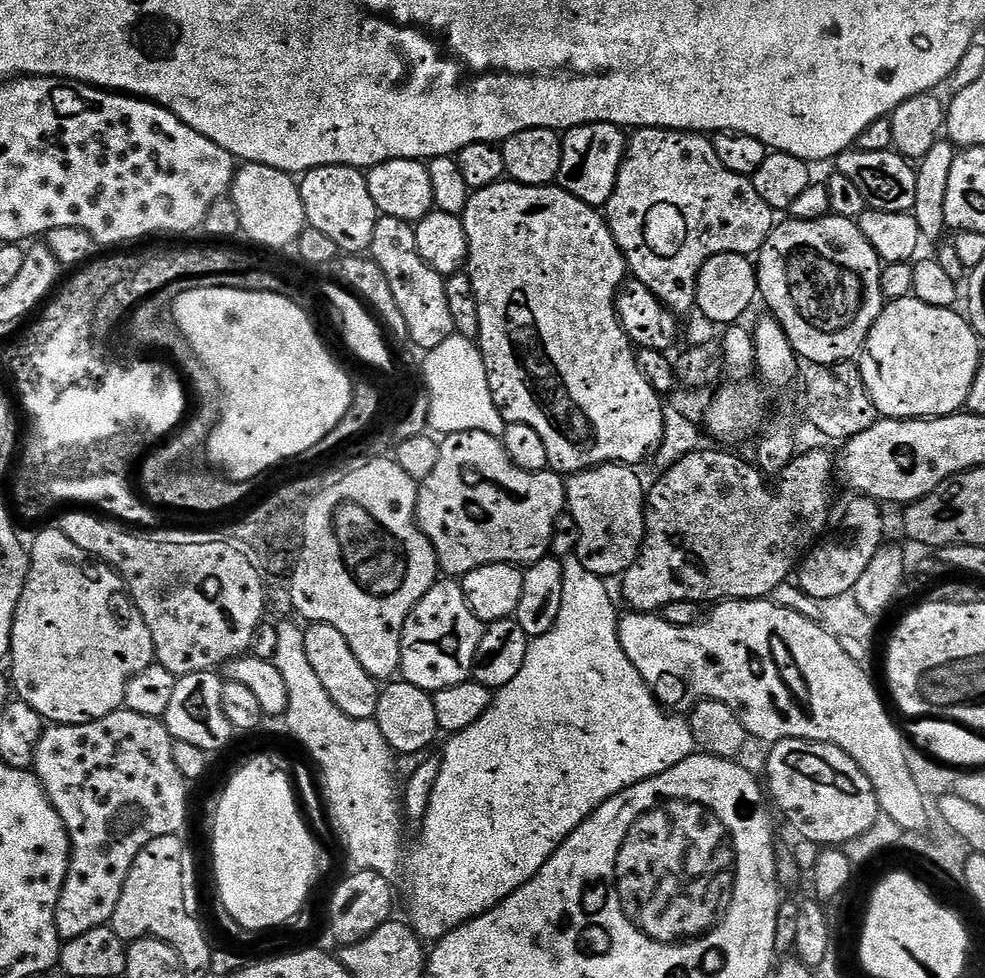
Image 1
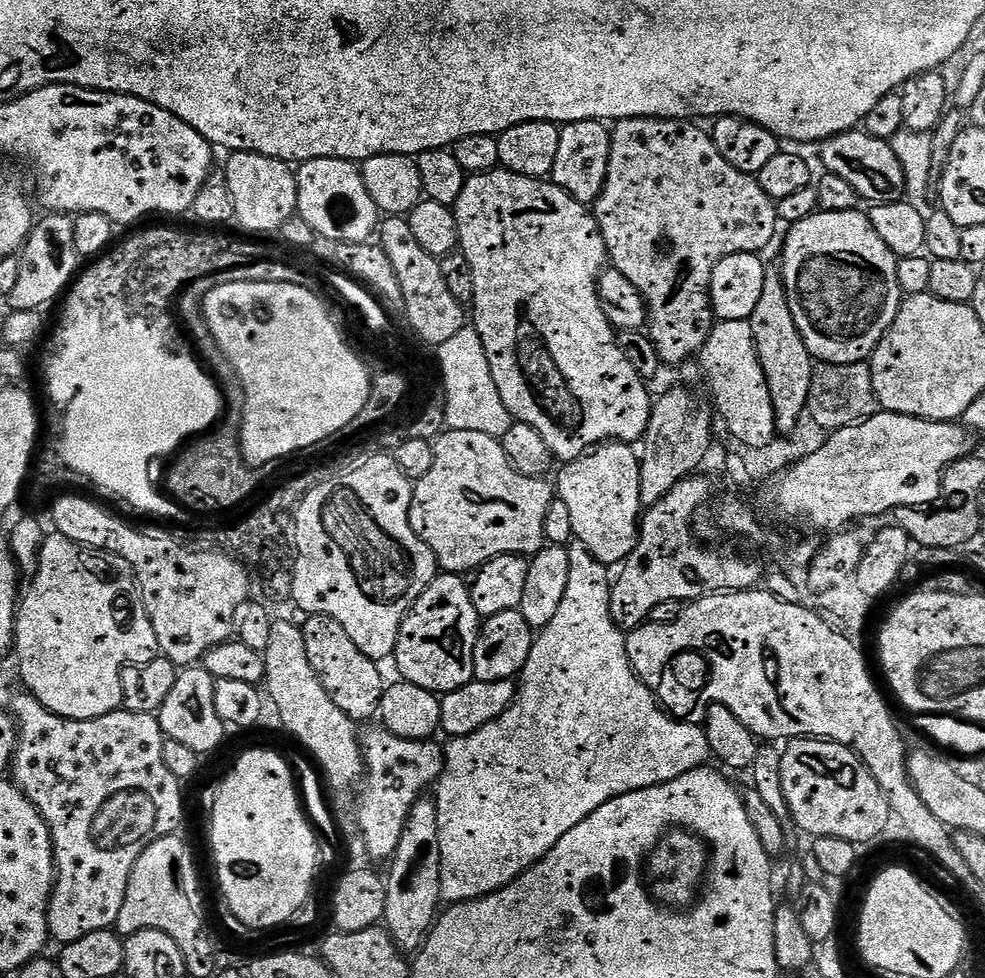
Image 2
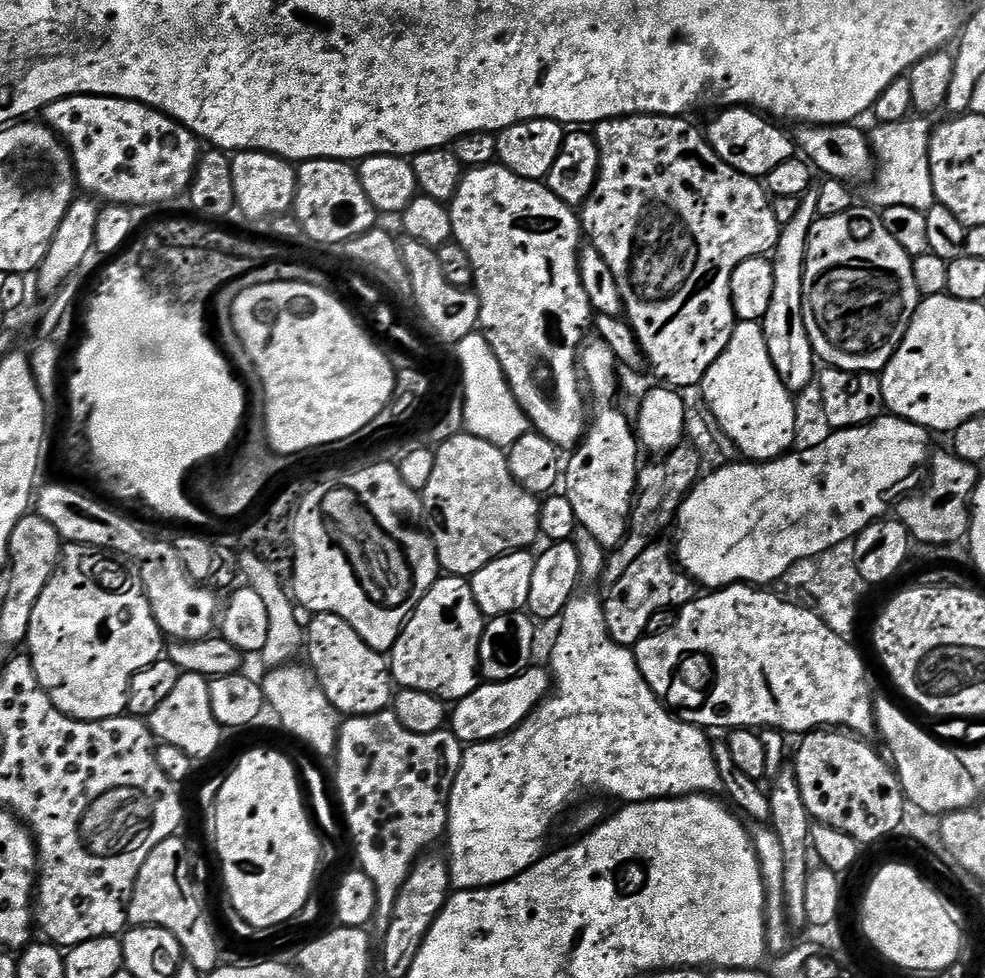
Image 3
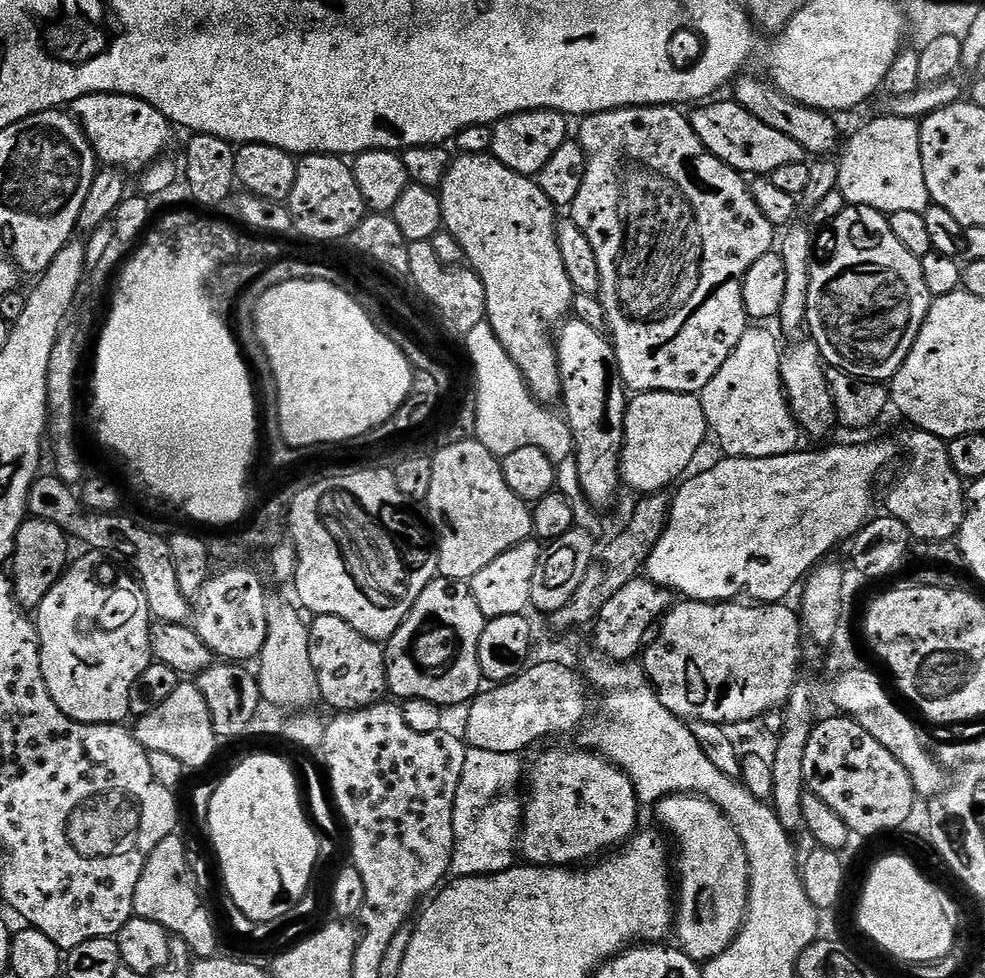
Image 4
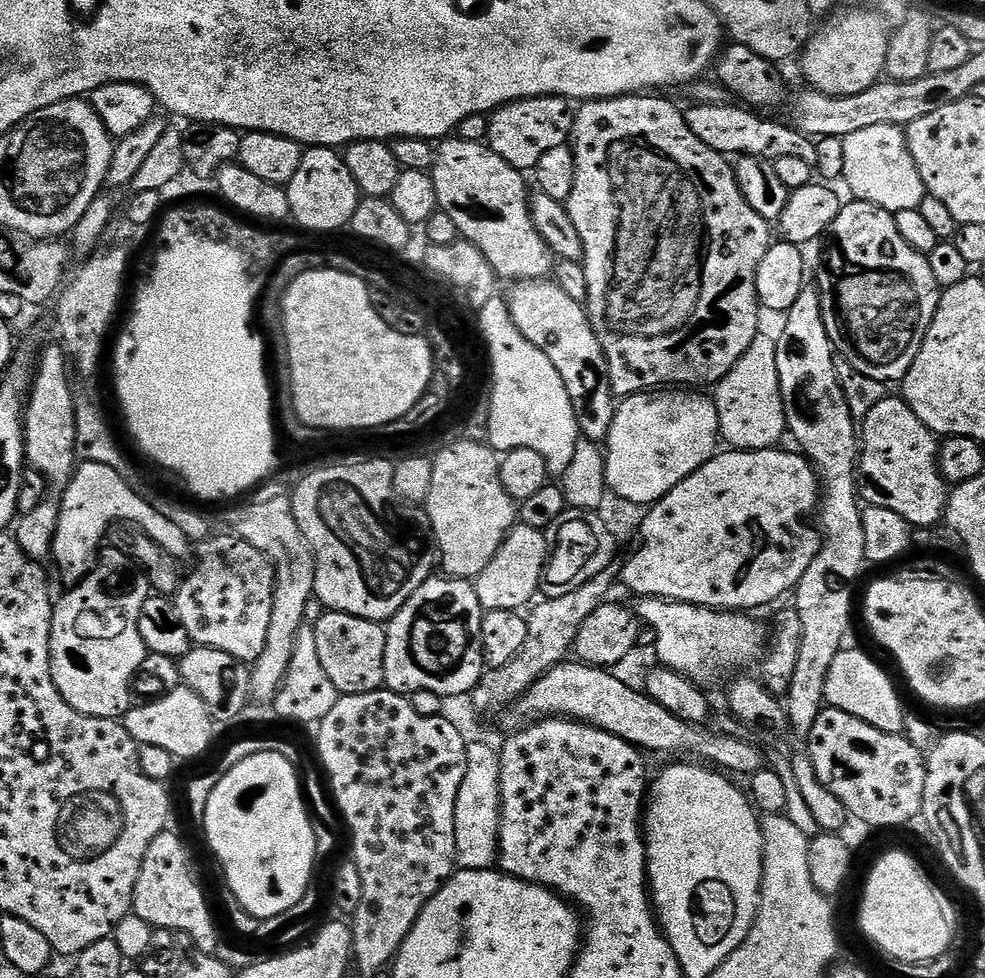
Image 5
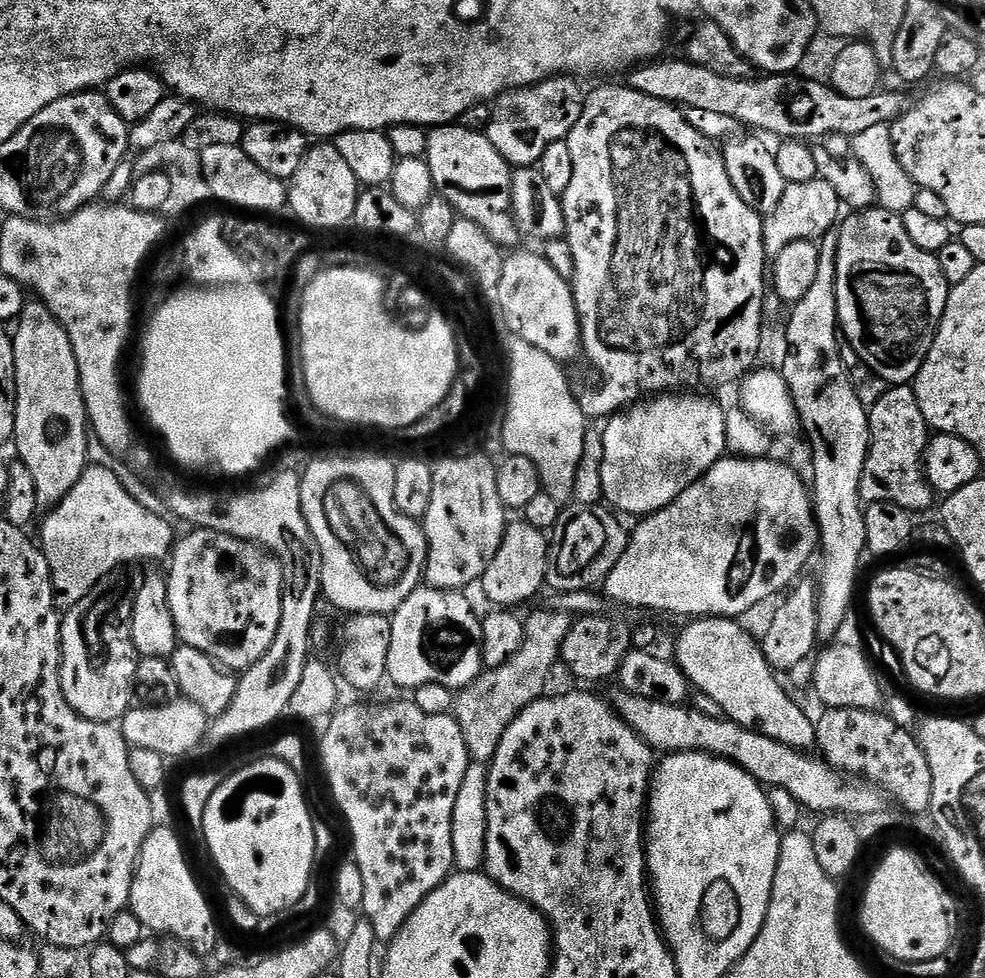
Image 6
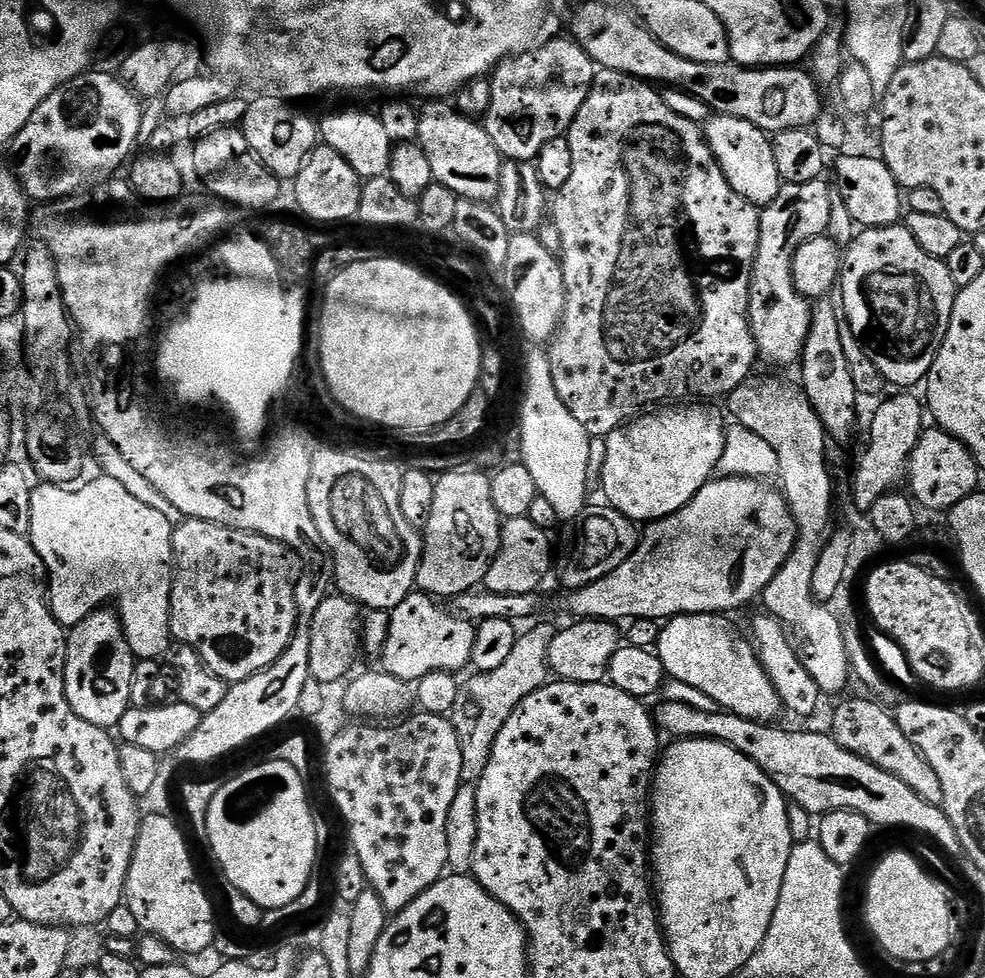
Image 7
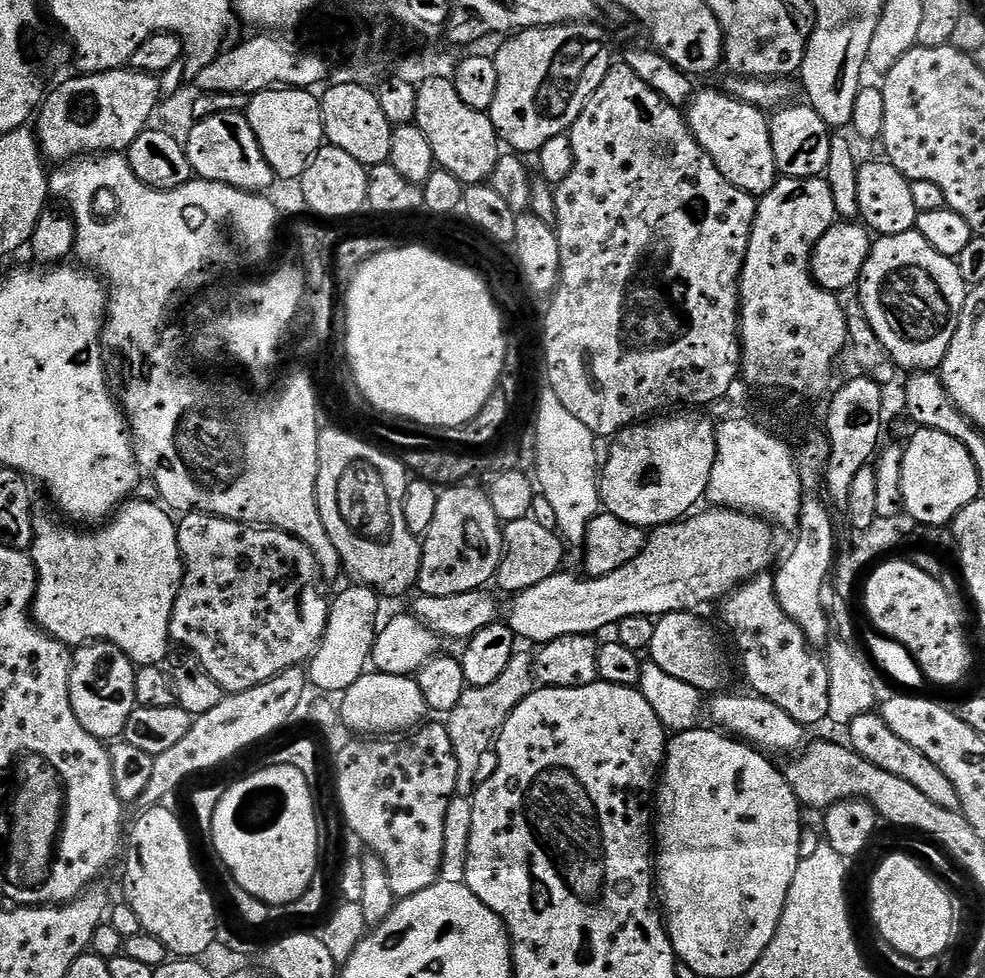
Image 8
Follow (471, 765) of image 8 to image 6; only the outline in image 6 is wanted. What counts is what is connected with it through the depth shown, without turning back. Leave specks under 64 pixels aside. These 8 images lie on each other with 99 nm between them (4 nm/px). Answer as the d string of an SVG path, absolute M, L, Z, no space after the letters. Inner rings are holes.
M545 610L530 613L524 620L524 637L522 646L518 646L518 654L514 654L510 662L502 662L502 666L481 671L475 682L455 693L454 715L462 730L471 763L491 764L494 754L498 754L502 734L510 730L510 722L514 722L526 706L549 691L548 679L556 664L558 668L561 663L562 642L566 642L566 634L570 634L573 623L573 617L566 613Z

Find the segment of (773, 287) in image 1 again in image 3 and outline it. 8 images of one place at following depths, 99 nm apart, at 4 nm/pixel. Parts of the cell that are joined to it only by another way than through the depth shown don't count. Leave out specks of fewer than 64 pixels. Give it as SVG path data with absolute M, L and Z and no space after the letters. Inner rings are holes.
M853 206L842 214L821 216L810 226L808 252L804 255L802 306L806 334L817 357L827 367L851 372L883 372L906 334L921 299L918 282L914 282L912 257L898 246L871 207Z

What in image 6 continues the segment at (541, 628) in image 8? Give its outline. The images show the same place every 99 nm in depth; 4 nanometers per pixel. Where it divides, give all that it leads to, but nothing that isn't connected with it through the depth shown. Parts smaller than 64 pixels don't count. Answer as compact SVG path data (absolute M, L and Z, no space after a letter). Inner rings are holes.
M722 458L702 478L693 482L670 506L645 516L639 521L636 529L631 529L628 545L620 561L610 570L610 574L602 581L602 592L609 600L623 605L628 610L645 608L648 612L673 612L676 616L685 618L699 617L729 617L740 618L743 612L759 606L763 600L776 596L780 591L791 589L800 580L803 568L808 559L818 552L818 529L812 506L809 485L788 464L779 464L773 458Z

